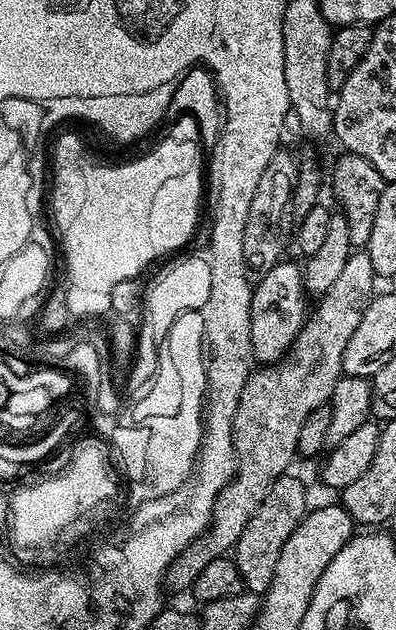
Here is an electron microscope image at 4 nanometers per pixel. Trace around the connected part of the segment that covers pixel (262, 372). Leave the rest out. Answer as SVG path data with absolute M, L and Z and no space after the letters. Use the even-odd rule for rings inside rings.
M363 249L354 250L347 257L347 265L339 278L333 282L331 289L327 289L325 295L316 300L317 308L312 308L308 314L299 337L289 348L289 354L280 363L261 365L249 376L247 385L243 385L243 393L239 393L239 405L233 411L233 448L237 458L237 473L223 490L217 495L217 499L211 506L211 518L205 534L198 535L189 546L184 547L173 558L173 563L165 570L164 586L173 591L188 592L193 586L195 577L203 573L203 569L216 559L222 558L226 553L232 552L233 547L239 541L239 533L247 529L247 521L251 521L251 513L263 505L263 497L275 485L279 476L286 474L298 458L297 446L299 445L299 432L303 430L303 421L307 421L310 413L315 409L326 406L335 393L335 385L342 377L341 362L343 361L343 349L347 349L347 341L351 341L351 333L355 333L359 326L359 320L363 317L363 309L367 309L370 299L375 294L375 276L371 269L371 257Z

